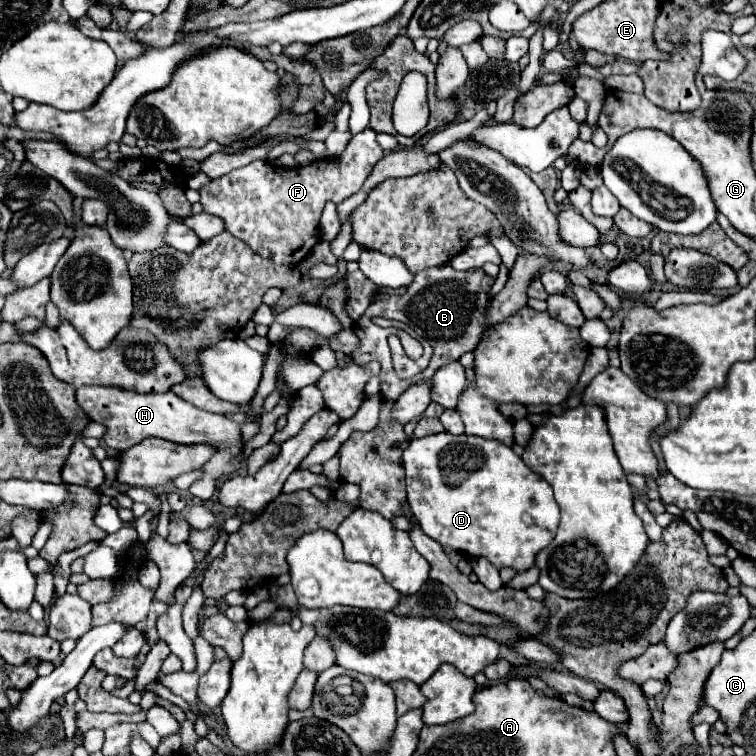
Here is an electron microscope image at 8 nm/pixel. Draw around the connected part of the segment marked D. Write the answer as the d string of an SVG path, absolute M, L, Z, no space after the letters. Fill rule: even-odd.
M442 431L424 439L412 439L402 457L406 469L406 493L414 517L422 531L428 537L434 537L440 545L450 545L470 559L486 557L498 569L510 565L516 571L524 571L534 565L534 555L556 535L560 507L552 495L552 487L532 473L532 469L528 469L508 445L492 439Z

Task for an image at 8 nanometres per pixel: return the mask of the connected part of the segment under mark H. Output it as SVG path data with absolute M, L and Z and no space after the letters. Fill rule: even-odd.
M84 385L76 389L76 401L92 417L92 421L102 423L108 431L102 437L104 443L114 451L126 451L140 443L146 437L160 437L174 443L212 443L218 447L218 453L204 465L204 477L196 481L190 487L190 493L198 499L210 499L216 481L224 479L224 475L232 475L240 465L234 465L230 459L240 453L240 425L234 421L228 421L224 415L202 411L184 399L180 399L176 393L136 393L120 387L104 387L104 385Z

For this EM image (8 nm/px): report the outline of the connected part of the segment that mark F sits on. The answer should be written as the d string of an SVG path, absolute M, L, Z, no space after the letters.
M366 127L364 131L356 133L350 139L348 147L338 159L318 159L312 165L290 167L290 169L284 169L280 165L270 165L266 161L252 161L240 169L232 169L230 173L214 179L210 185L204 185L200 189L200 203L206 213L218 215L224 219L228 233L248 243L262 257L268 257L278 265L296 265L320 241L318 223L320 223L320 215L326 201L334 201L338 205L350 195L358 193L366 177L372 173L372 167L382 159L382 155L384 151L376 143L376 131Z

